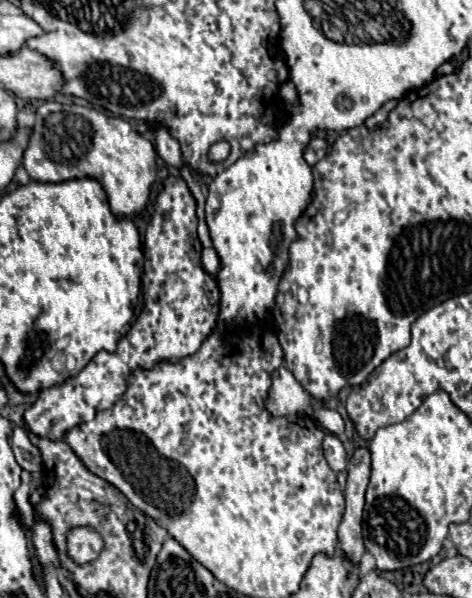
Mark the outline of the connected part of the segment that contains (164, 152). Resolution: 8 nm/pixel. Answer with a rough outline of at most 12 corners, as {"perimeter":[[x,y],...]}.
{"perimeter":[[164,127],[156,129],[156,151],[168,165],[180,169],[180,143]]}

